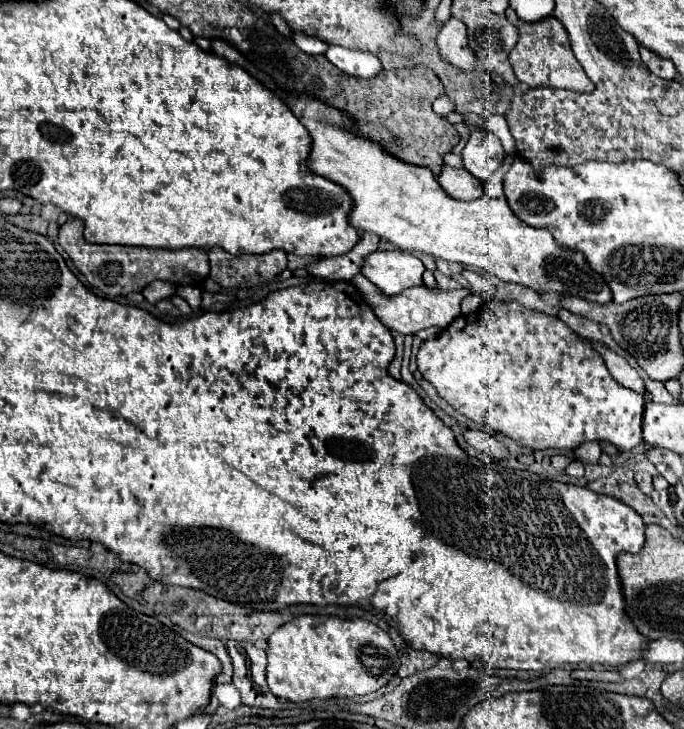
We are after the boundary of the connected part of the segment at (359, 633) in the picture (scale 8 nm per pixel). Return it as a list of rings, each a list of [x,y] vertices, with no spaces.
[[[301,615],[281,625],[267,647],[267,685],[275,697],[301,703],[309,699],[359,697],[387,685],[399,669],[389,635],[363,619]]]

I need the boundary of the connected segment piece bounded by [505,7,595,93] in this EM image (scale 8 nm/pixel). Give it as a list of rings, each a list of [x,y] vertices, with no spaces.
[[[511,7],[505,11],[505,17],[519,29],[519,41],[513,47],[509,61],[521,83],[525,83],[529,87],[557,87],[557,89],[577,91],[577,93],[591,93],[595,89],[595,85],[589,81],[589,77],[581,69],[579,61],[575,61],[567,31],[559,23],[559,19],[547,17],[537,23],[525,23],[525,21],[517,19],[517,15],[513,13]]]

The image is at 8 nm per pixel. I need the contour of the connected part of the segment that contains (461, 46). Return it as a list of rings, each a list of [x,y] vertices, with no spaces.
[[[451,17],[437,35],[437,49],[445,63],[461,69],[471,71],[475,67],[475,55],[471,53],[467,41],[465,41],[465,25],[461,25],[459,19]]]

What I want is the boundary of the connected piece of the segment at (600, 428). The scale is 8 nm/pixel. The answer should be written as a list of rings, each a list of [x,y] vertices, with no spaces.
[[[491,299],[489,303],[485,303],[481,309],[477,309],[477,311],[473,311],[473,313],[469,313],[469,315],[459,315],[447,329],[443,329],[435,339],[429,339],[429,341],[423,341],[421,343],[421,347],[419,347],[419,353],[417,353],[417,365],[419,365],[419,371],[421,371],[421,375],[423,375],[423,379],[427,379],[435,389],[437,389],[437,393],[439,393],[439,397],[441,399],[445,399],[457,413],[461,413],[461,415],[465,415],[467,419],[471,419],[471,421],[475,421],[475,423],[481,423],[481,425],[489,425],[493,431],[497,431],[497,433],[503,433],[503,435],[507,435],[507,437],[511,437],[513,441],[517,441],[519,445],[523,445],[523,447],[529,447],[529,449],[563,449],[563,451],[573,451],[575,447],[579,447],[581,443],[585,443],[585,441],[609,441],[609,443],[613,443],[619,451],[631,451],[631,449],[635,449],[641,441],[643,441],[643,433],[641,433],[641,421],[643,421],[643,397],[639,395],[639,393],[635,393],[635,391],[631,391],[631,389],[627,389],[627,387],[623,387],[623,385],[619,385],[613,377],[611,377],[611,373],[609,373],[609,369],[607,369],[607,365],[605,365],[605,361],[603,361],[603,357],[591,347],[591,343],[589,341],[585,341],[583,337],[579,337],[573,329],[569,329],[559,317],[555,317],[555,315],[547,315],[547,313],[541,313],[541,311],[535,311],[535,309],[527,309],[527,307],[523,307],[521,303],[517,303],[517,301],[509,301],[509,303],[501,303],[501,301],[495,301],[495,299]]]

